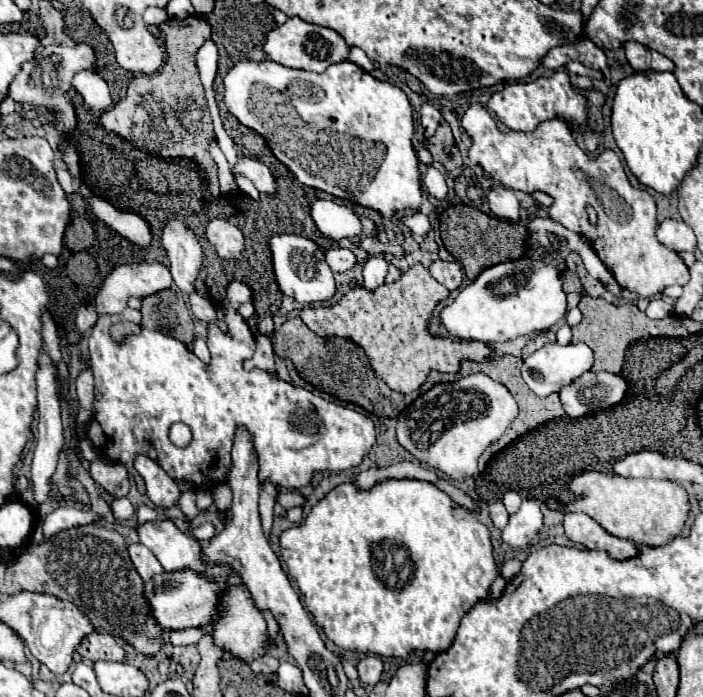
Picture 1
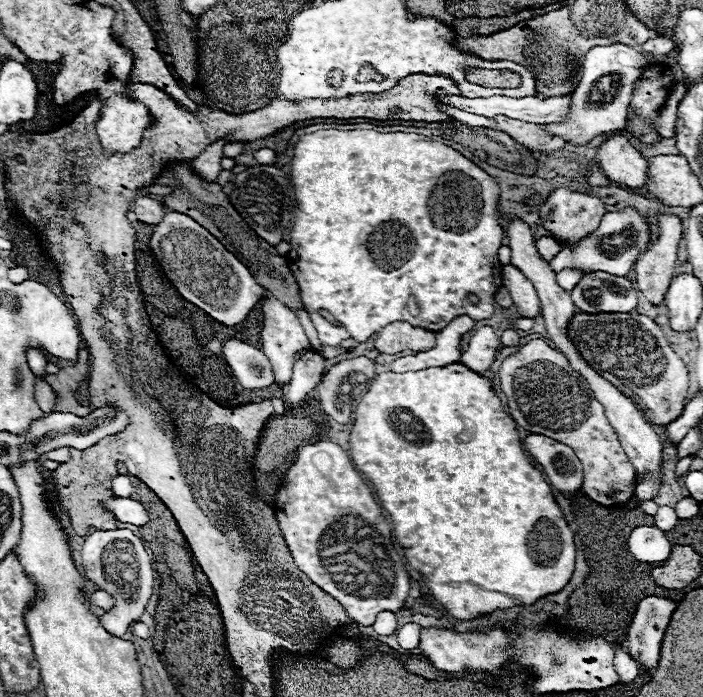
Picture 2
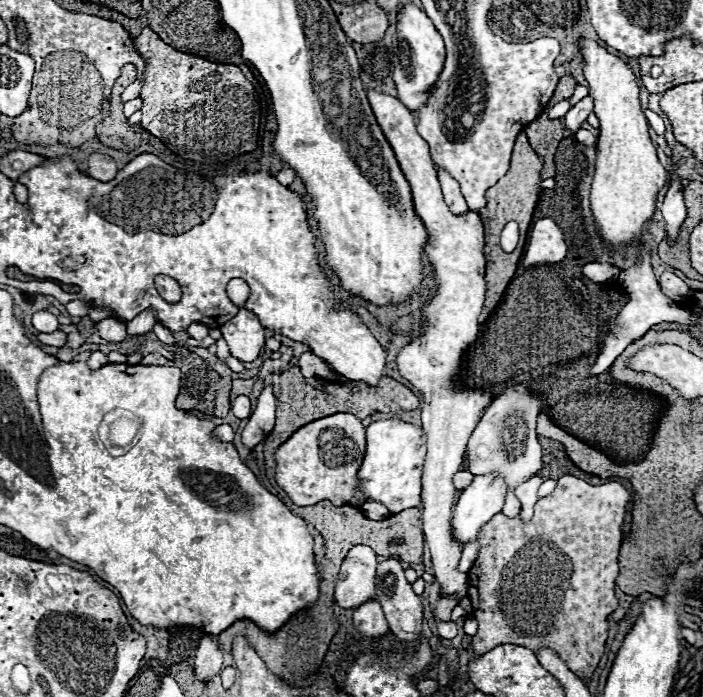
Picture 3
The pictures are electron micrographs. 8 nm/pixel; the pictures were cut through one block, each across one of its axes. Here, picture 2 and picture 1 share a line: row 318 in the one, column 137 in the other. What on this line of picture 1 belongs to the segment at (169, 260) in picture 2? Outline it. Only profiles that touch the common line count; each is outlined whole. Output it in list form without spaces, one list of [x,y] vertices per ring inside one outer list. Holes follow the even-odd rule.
[[[86,184],[80,186],[80,192],[88,198],[94,214],[104,224],[108,224],[112,230],[116,230],[120,236],[128,238],[130,242],[134,242],[138,246],[148,246],[150,244],[150,226],[146,224],[144,218],[140,218],[138,214],[132,214],[132,212],[120,212],[118,208],[114,208],[106,200],[94,196],[92,190]]]

